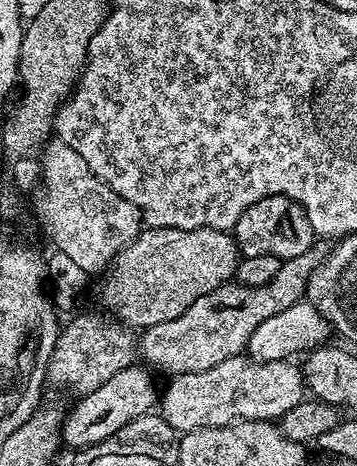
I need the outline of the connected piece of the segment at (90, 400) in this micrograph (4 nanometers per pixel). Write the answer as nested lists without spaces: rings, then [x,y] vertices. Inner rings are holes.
[[[132,365],[121,369],[99,389],[94,389],[76,402],[79,404],[65,415],[61,423],[61,439],[64,444],[68,443],[69,446],[75,447],[74,449],[96,447],[98,443],[103,443],[109,437],[113,437],[117,429],[148,414],[154,408],[151,407],[154,403],[156,406],[157,391],[155,395],[155,387],[150,379],[152,376],[142,366],[139,366],[140,368],[138,366]]]

